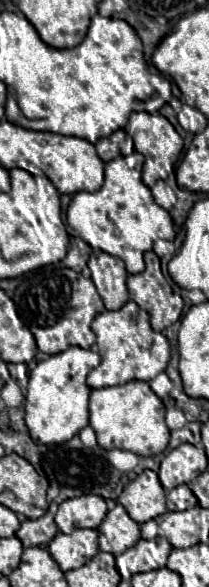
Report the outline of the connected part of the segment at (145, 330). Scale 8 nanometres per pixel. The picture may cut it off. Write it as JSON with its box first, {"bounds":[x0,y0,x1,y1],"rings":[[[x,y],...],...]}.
{"bounds":[88,301,170,389],"rings":[[[128,301],[118,311],[104,311],[92,321],[96,333],[96,345],[100,354],[100,365],[88,373],[88,387],[100,389],[110,385],[124,385],[132,379],[150,381],[162,373],[170,361],[168,339],[150,327],[150,315],[142,311],[134,301]]]}

